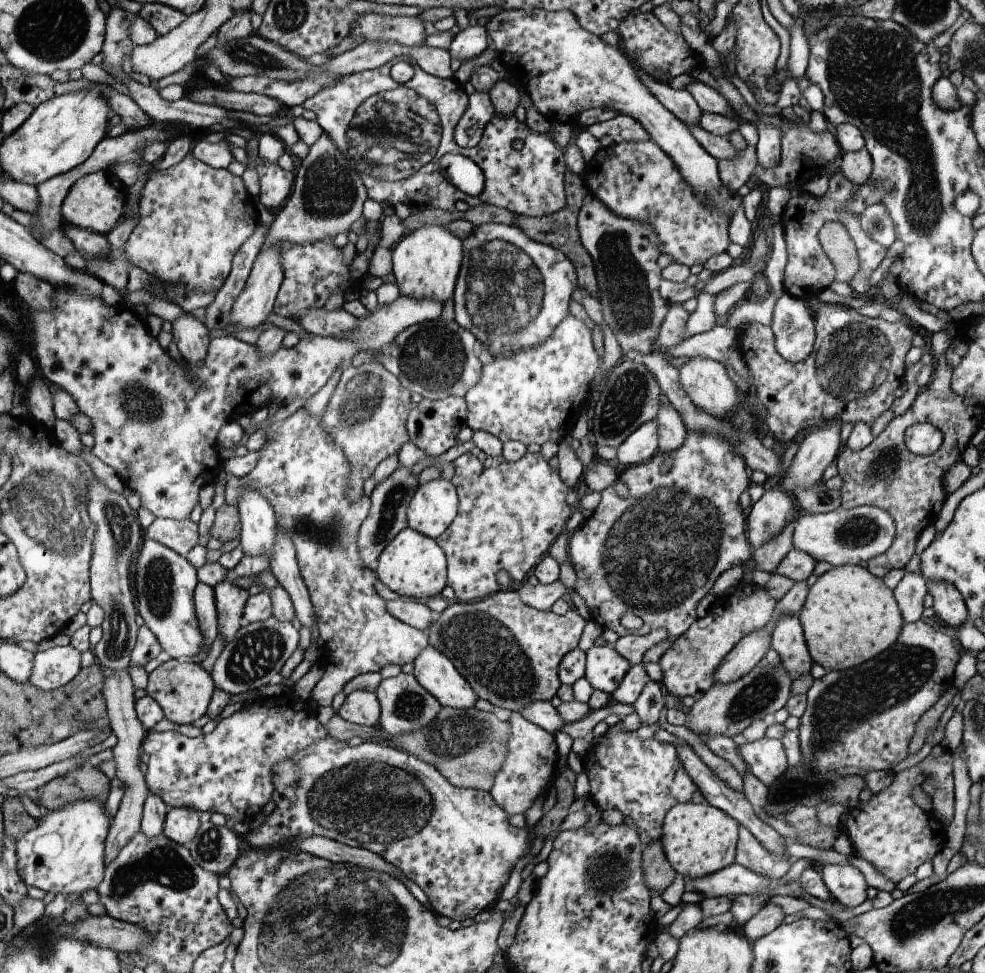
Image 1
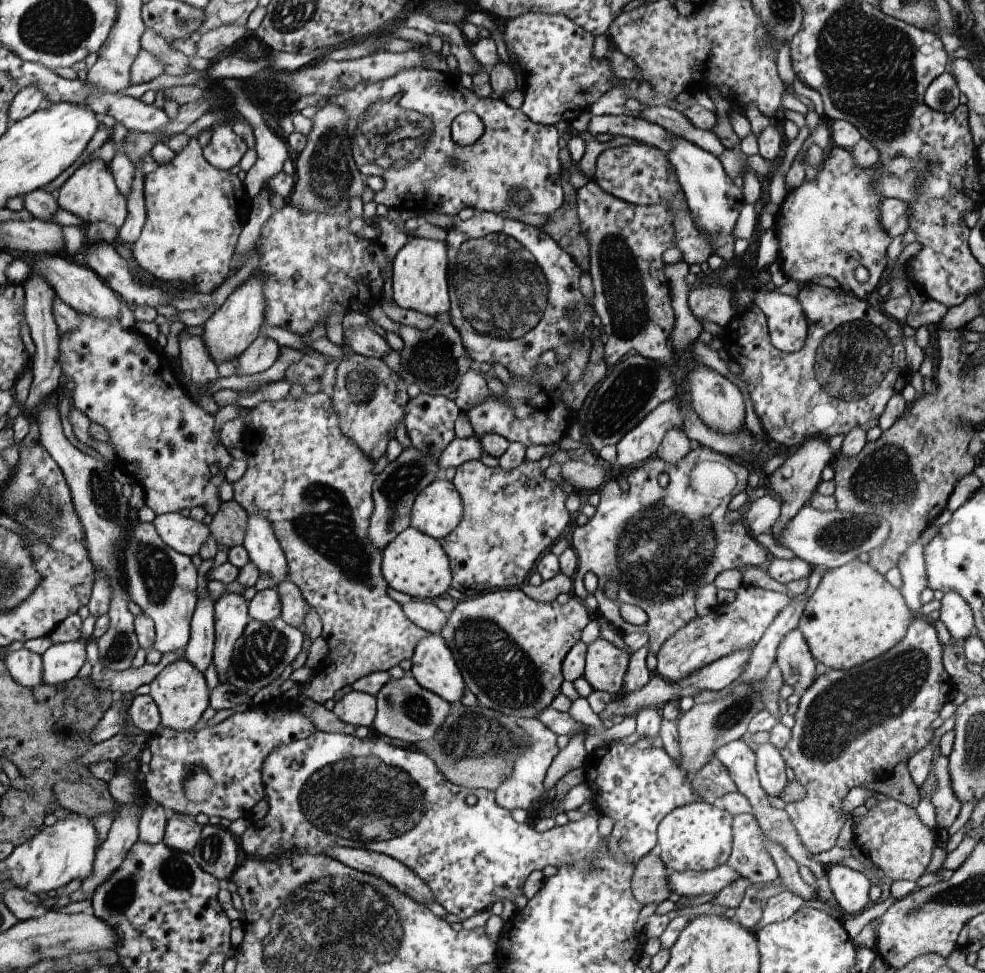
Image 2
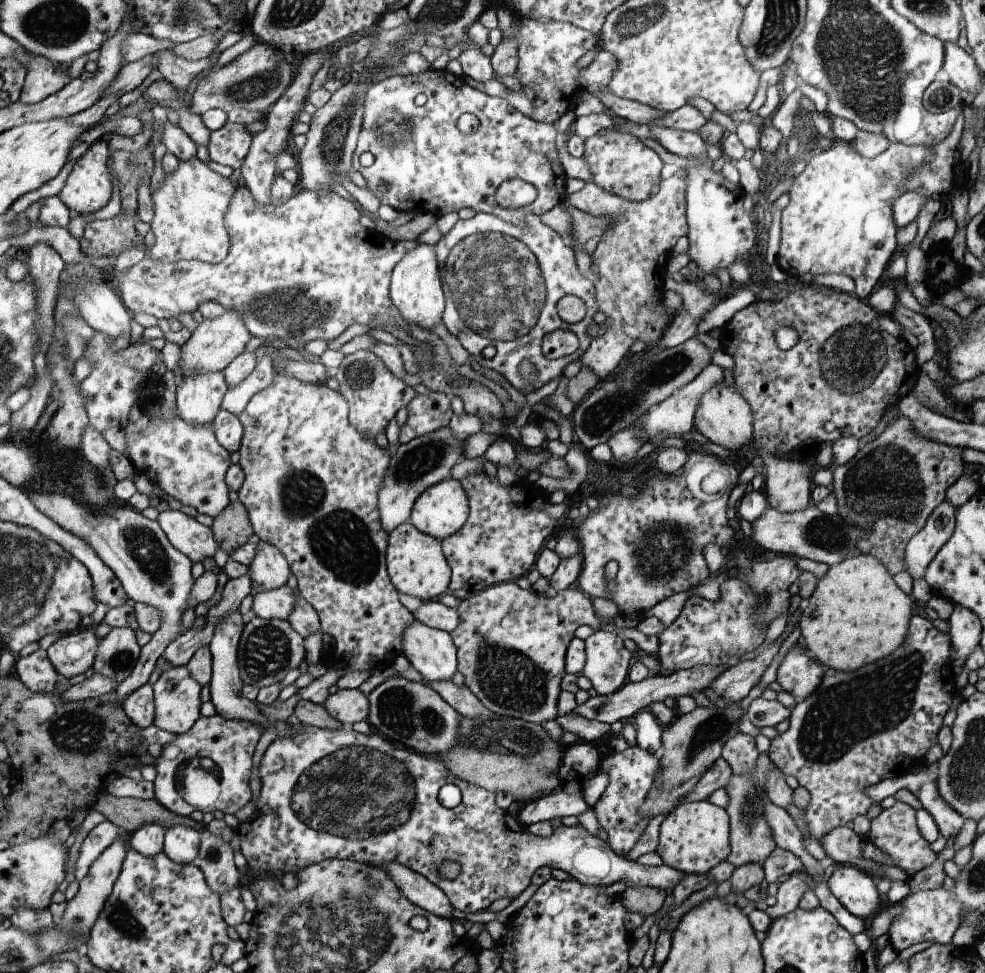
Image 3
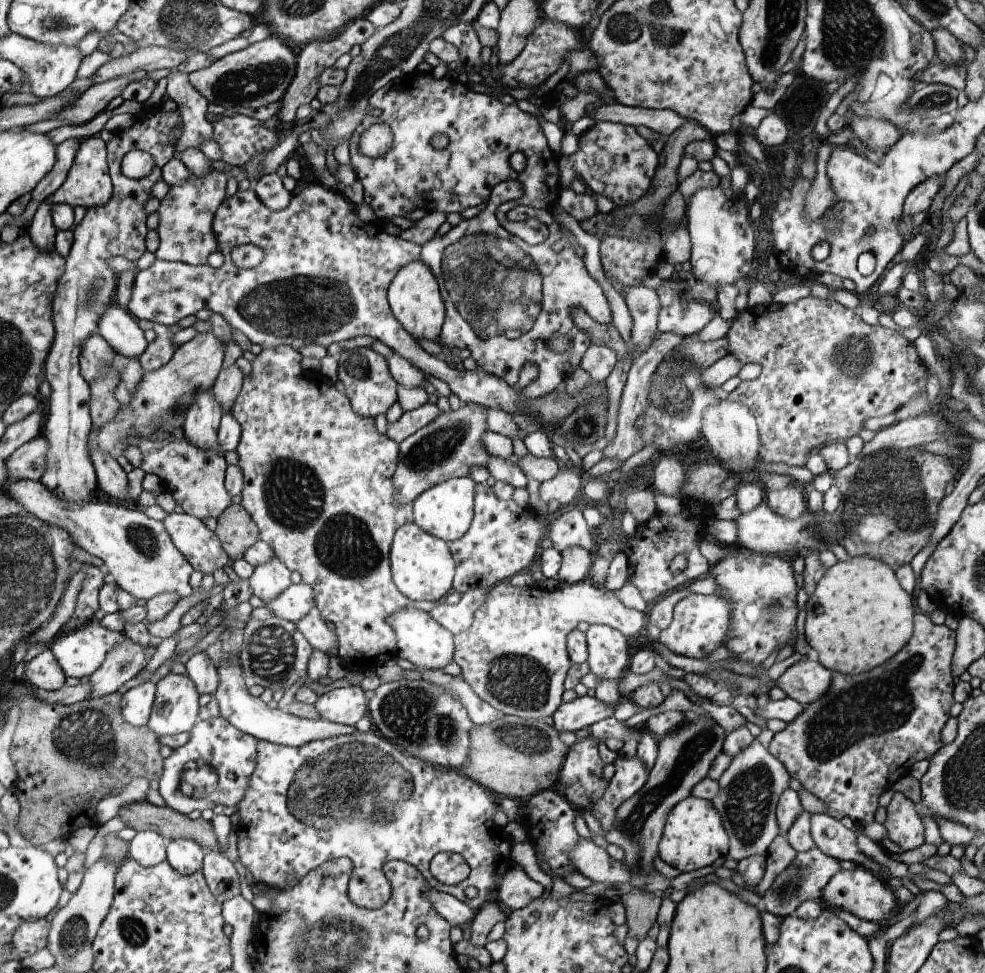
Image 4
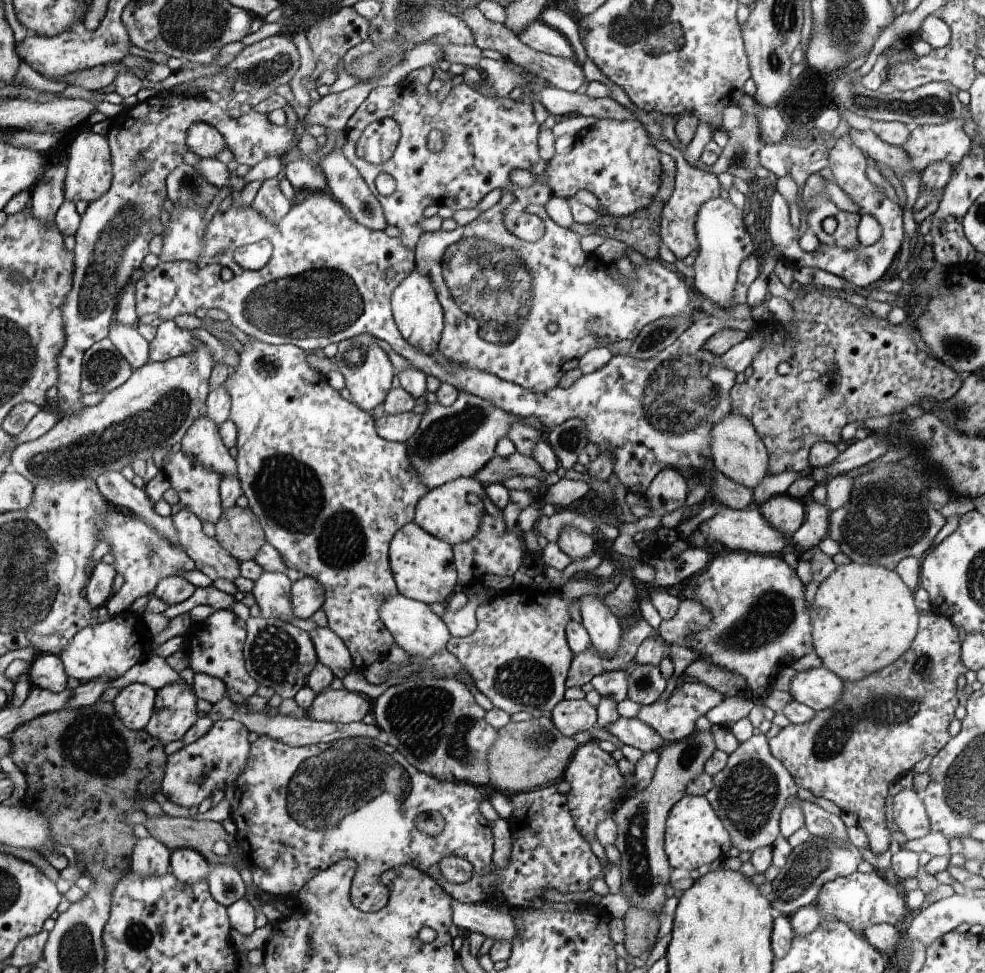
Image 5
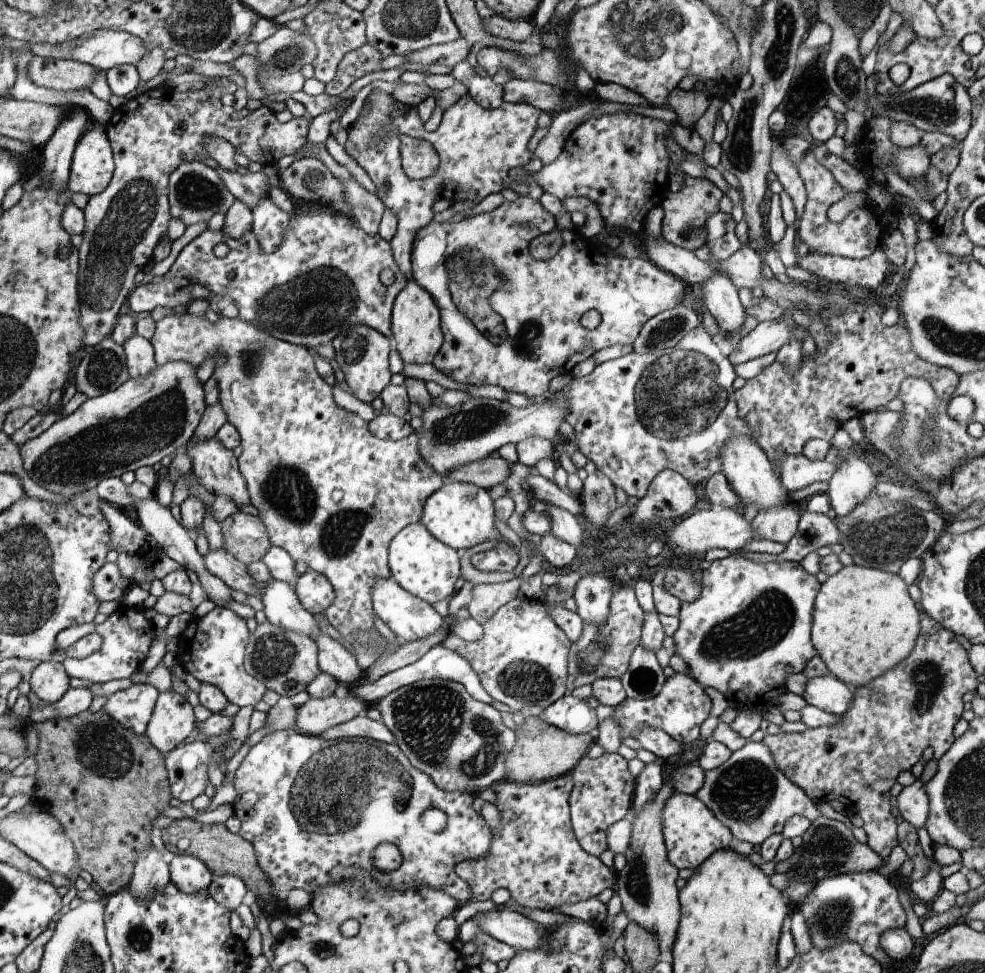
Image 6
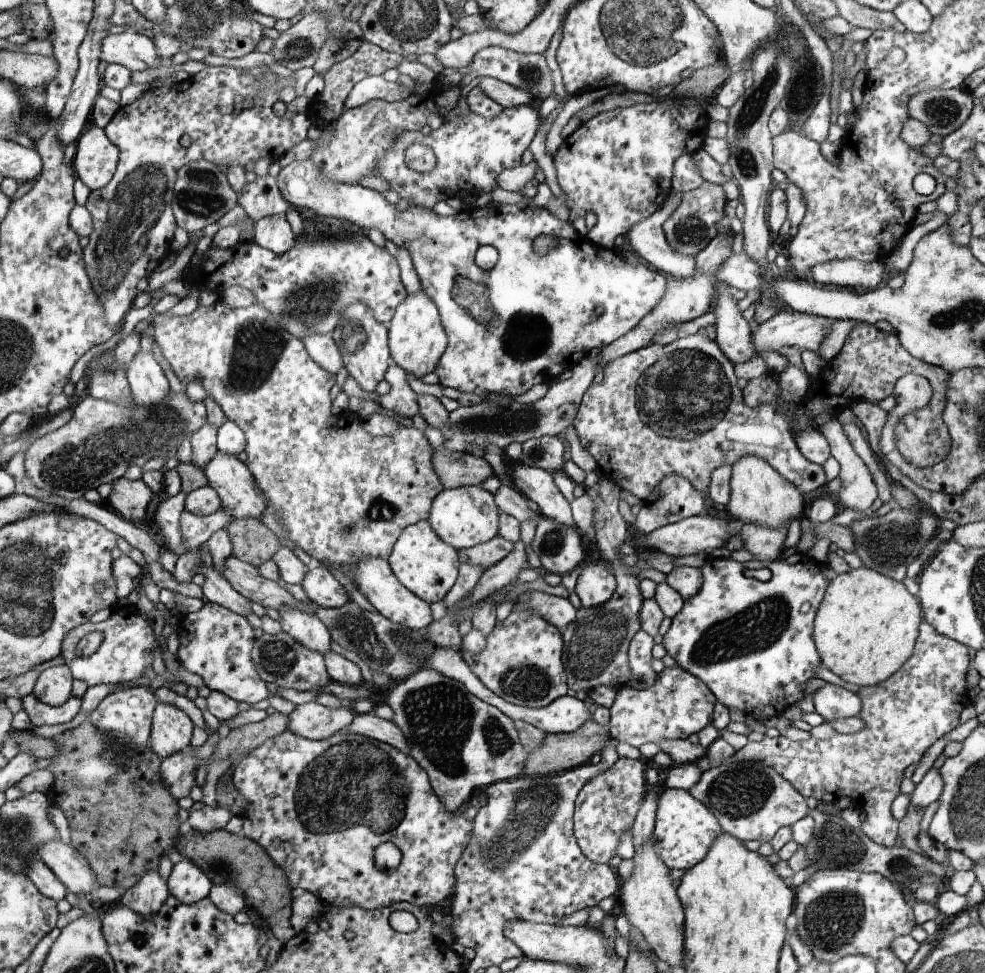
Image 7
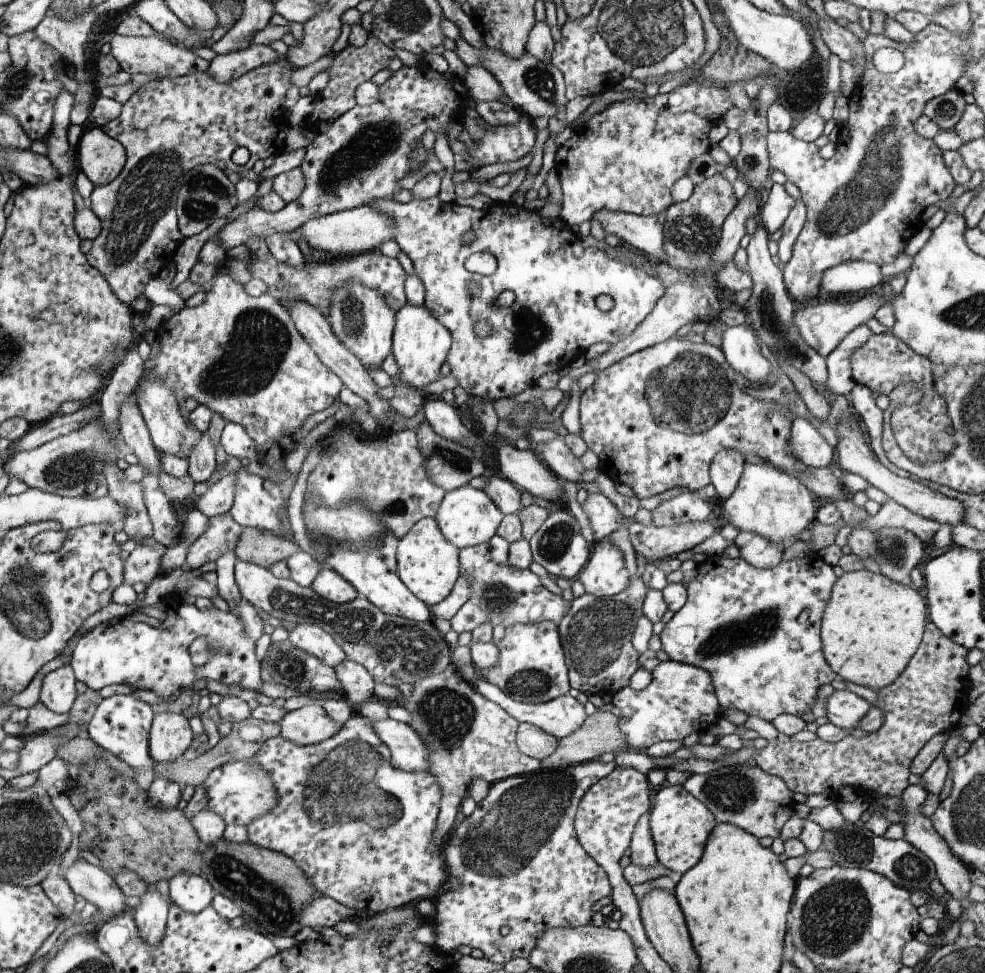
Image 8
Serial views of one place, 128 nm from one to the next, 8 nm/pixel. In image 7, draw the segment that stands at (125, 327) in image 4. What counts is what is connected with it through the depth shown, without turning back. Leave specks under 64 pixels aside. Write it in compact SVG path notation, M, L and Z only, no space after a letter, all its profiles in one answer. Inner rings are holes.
M142 335L138 353L126 370L132 399L140 406L156 406L162 400L167 400L168 392L171 392L165 372L156 361L152 345L152 338Z

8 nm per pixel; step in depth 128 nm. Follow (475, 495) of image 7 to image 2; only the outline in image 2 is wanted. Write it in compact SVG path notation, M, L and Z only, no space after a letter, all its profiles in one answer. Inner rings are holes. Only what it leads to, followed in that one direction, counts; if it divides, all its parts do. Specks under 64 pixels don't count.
M440 478L428 485L414 502L411 509L411 525L424 534L432 535L435 539L441 539L450 534L459 526L463 520L463 499L462 495L456 490L455 483L445 478Z

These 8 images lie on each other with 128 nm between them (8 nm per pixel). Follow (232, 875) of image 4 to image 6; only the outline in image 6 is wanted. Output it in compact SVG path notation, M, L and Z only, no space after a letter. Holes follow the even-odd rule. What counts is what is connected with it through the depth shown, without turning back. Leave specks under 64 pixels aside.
M232 874L216 876L207 890L219 906L226 906L232 911L236 911L236 908L243 904L242 900L248 892L246 884L238 876L232 876Z

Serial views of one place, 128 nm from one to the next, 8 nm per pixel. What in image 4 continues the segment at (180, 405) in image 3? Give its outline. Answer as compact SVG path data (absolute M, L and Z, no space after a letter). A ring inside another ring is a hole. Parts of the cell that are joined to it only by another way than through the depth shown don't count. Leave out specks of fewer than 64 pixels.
M211 390L206 393L197 392L195 404L185 415L183 436L199 449L220 450L218 432L223 414Z

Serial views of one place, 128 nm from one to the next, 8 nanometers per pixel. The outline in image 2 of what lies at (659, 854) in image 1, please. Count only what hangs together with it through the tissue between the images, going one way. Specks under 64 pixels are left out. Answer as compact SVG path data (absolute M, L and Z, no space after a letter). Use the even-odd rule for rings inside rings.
M648 853L634 865L635 872L631 878L631 889L635 899L642 906L659 905L668 898L674 898L668 884L670 870L664 864L662 857Z

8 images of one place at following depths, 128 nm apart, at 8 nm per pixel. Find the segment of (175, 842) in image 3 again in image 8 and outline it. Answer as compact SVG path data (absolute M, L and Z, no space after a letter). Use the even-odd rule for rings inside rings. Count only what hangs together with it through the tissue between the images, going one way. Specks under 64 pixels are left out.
M180 873L171 878L168 886L173 904L190 914L202 913L214 898L212 886L204 882L200 875Z

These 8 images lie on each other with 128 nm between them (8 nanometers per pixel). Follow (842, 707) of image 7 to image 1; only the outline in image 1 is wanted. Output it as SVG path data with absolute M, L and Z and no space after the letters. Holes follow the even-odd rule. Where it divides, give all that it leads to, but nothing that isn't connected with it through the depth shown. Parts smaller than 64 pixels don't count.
M799 615L779 617L771 634L771 648L778 652L791 681L810 673L814 662L805 641Z

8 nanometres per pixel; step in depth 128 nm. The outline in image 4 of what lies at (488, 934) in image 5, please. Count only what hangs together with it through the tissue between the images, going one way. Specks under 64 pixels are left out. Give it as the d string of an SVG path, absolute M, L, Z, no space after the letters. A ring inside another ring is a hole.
M432 889L428 893L425 892L426 895L433 902L433 906L436 906L436 910L449 923L452 923L452 926L459 926L460 928L470 926L478 913L478 910L470 908L469 904L463 903L451 894Z

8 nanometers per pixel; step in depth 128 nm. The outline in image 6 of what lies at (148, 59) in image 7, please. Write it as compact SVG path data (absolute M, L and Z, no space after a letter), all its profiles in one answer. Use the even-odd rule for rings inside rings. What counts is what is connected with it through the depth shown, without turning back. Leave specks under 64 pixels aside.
M100 29L84 42L77 41L70 58L107 71L118 65L137 67L140 61L150 56L152 53L139 36L126 31Z

